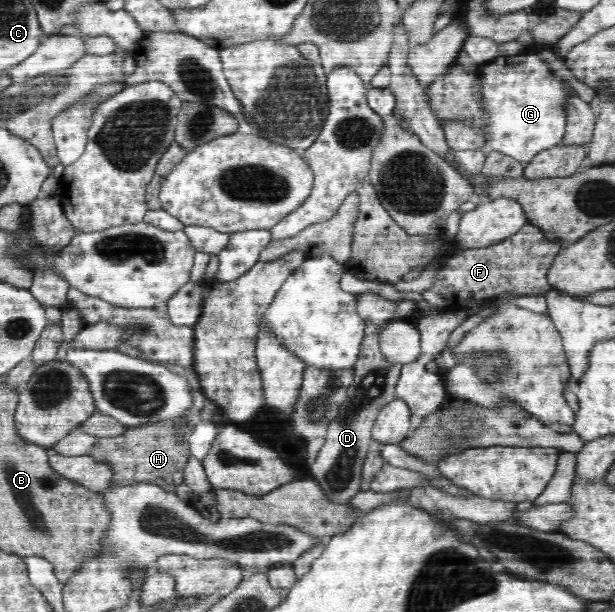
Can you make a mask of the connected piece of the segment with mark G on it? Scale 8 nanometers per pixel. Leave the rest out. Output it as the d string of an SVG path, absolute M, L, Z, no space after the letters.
M528 49L521 51L519 55L500 55L480 66L478 83L481 84L481 89L478 90L478 108L482 113L483 134L489 150L505 153L525 165L530 163L540 151L562 144L567 127L565 102L569 90L566 86L567 82L561 80L554 71L549 69L541 57Z

